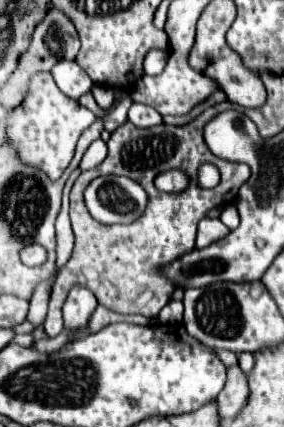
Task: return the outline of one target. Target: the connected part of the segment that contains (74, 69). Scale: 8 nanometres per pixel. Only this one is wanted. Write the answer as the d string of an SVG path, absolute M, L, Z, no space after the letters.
M62 60L62 62L58 62L52 68L52 76L54 76L58 88L66 96L70 96L74 100L78 100L82 94L90 92L90 88L92 88L90 76L74 60Z

